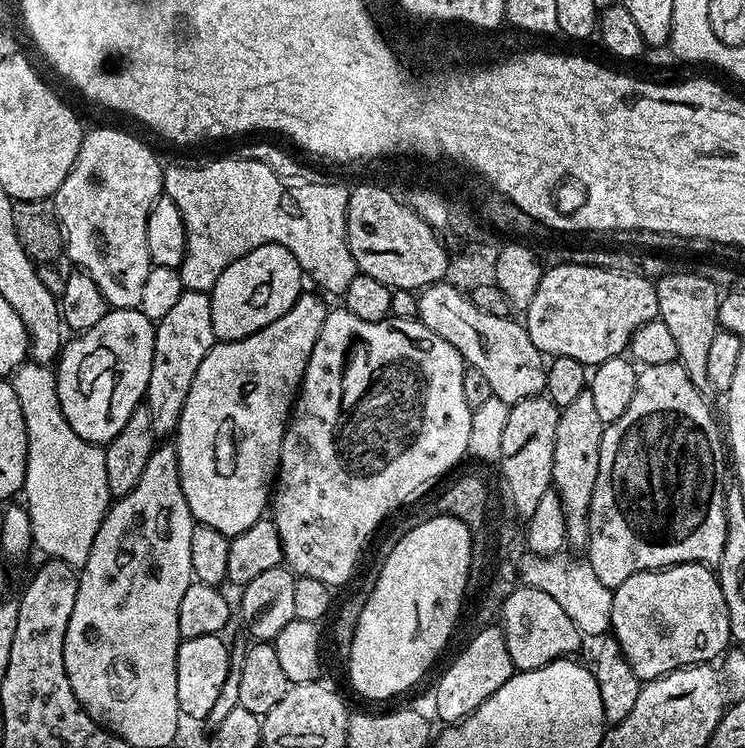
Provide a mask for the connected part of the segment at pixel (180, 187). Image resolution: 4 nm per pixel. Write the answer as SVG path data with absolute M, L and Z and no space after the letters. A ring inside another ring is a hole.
M224 158L212 160L201 168L164 168L163 195L168 196L178 206L186 230L186 250L179 266L182 286L189 292L211 293L218 282L222 270L238 258L250 254L263 244L281 244L298 258L301 273L317 284L317 289L343 294L350 282L358 275L354 258L348 249L346 214L348 213L349 189L340 184L323 182L320 185L294 188L292 198L282 200L280 185L271 172L258 164L229 163Z

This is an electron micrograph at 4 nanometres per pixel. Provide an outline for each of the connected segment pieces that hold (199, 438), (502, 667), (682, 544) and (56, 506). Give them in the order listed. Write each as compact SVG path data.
M305 291L296 299L294 306L282 318L270 322L262 330L250 334L241 340L226 340L213 344L210 354L202 358L202 366L198 366L198 374L194 374L194 383L190 385L190 394L186 394L186 406L182 406L182 418L178 422L174 433L174 443L178 454L178 474L182 494L186 494L186 506L190 506L190 514L196 524L205 524L214 530L218 530L226 537L234 537L242 534L242 530L250 530L254 522L258 522L266 512L270 504L270 497L274 491L276 474L280 470L280 451L282 450L282 438L288 429L290 413L294 407L294 401L304 383L304 371L310 362L310 354L314 350L314 342L318 342L318 334L322 330L322 322L326 322L330 311L318 297L315 291Z
M489 626L481 628L471 637L472 640L452 661L448 669L440 676L440 681L434 684L438 696L437 721L441 725L451 726L465 720L486 698L498 690L514 675L510 650L506 650L506 638L503 627Z
M678 362L650 364L639 369L636 377L634 398L626 406L626 414L613 424L607 425L602 434L602 450L598 454L598 482L594 482L594 494L588 507L588 546L586 562L598 574L598 582L615 590L639 572L654 572L657 568L673 568L676 564L719 565L722 558L722 546L726 546L726 514L724 513L724 460L726 464L726 444L722 439L722 430L716 426L716 420L708 409L705 393L699 392L690 382L686 370Z
M25 362L12 373L10 383L14 394L18 394L18 406L22 406L26 422L28 457L22 500L30 514L32 543L45 552L45 557L79 569L90 558L94 534L98 534L98 526L102 526L114 500L106 482L104 448L78 438L70 422L66 422L56 393L56 374L51 367Z

